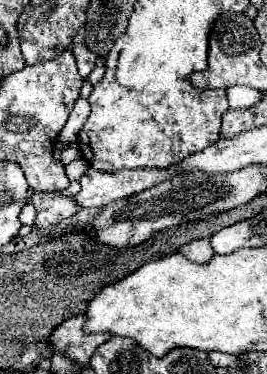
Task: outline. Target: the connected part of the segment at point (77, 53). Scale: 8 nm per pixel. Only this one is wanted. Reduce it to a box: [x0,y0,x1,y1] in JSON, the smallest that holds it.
[70,45,96,79]

